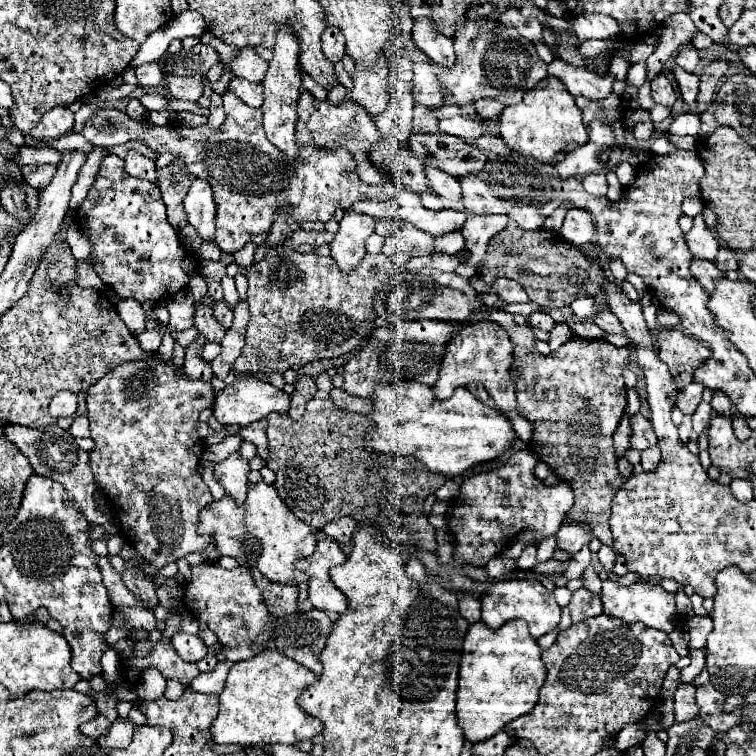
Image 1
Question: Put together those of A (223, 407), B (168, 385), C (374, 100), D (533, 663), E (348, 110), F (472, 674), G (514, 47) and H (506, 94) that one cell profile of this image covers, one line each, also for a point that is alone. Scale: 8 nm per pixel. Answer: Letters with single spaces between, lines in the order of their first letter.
A
B
C
D F
E
G H

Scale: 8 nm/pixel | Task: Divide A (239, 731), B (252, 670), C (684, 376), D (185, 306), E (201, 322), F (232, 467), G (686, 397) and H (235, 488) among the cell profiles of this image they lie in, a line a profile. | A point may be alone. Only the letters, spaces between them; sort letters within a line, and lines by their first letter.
A B
C
D
E
F H
G

